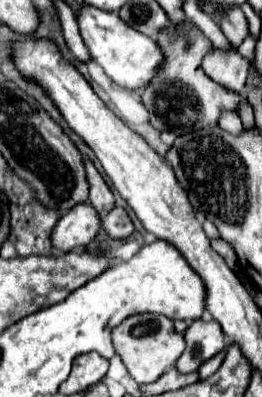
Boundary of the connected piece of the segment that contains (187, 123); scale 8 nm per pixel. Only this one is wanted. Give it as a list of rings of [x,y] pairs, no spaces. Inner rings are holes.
[[[181,25],[179,29],[175,29],[173,43],[169,41],[165,31],[159,35],[157,43],[165,53],[165,63],[159,69],[159,75],[143,91],[143,103],[149,111],[149,121],[155,129],[169,129],[175,135],[185,135],[193,129],[217,125],[217,119],[223,109],[237,107],[241,97],[211,81],[201,69],[201,59],[211,49],[211,41],[201,31],[197,31],[195,27]]]

